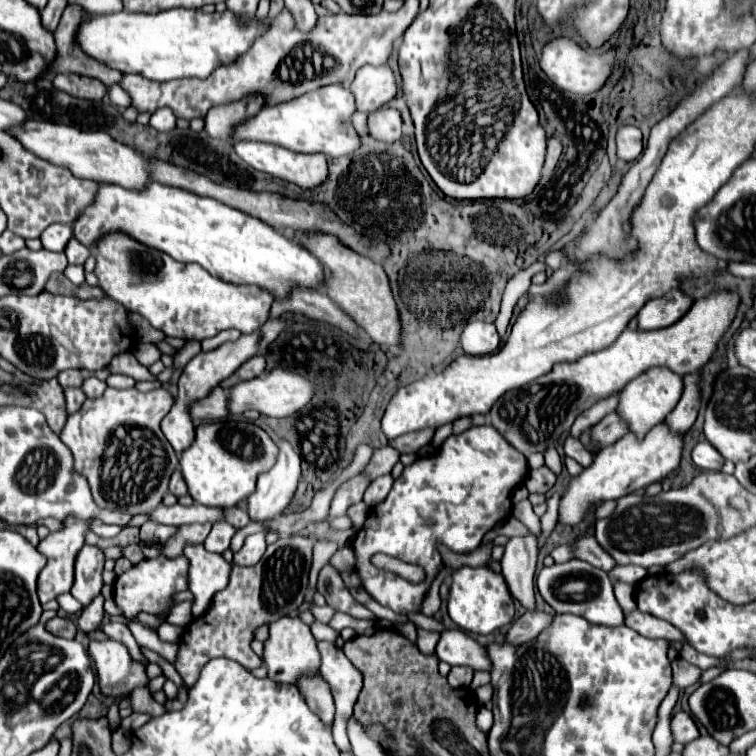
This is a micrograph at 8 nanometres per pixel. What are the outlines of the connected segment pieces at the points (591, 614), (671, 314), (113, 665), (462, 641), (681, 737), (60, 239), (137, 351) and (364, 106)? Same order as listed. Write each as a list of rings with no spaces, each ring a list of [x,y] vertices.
[[[568,560],[564,564],[554,564],[550,568],[542,568],[536,586],[542,594],[542,598],[556,610],[556,614],[578,614],[584,616],[592,624],[604,624],[604,626],[618,626],[624,624],[622,608],[618,606],[612,582],[604,570],[594,568],[588,562],[582,560]]]
[[[670,292],[662,298],[648,300],[642,306],[642,312],[638,312],[638,330],[660,330],[672,326],[676,320],[680,320],[688,308],[692,306],[692,300],[682,292]]]
[[[94,640],[90,642],[88,652],[94,662],[102,694],[128,696],[136,686],[144,686],[148,682],[144,664],[132,660],[128,648],[122,642]]]
[[[460,628],[444,630],[440,634],[436,654],[442,662],[448,662],[450,666],[470,666],[474,670],[490,668],[490,660],[484,648]]]
[[[676,712],[674,718],[672,718],[672,736],[676,742],[682,742],[682,744],[688,744],[692,740],[696,740],[700,736],[694,720],[690,718],[688,712]]]
[[[52,224],[52,226],[48,226],[48,228],[42,232],[40,240],[42,240],[42,244],[44,244],[46,250],[62,252],[72,236],[74,236],[72,226],[68,226],[68,224]]]
[[[140,344],[134,348],[134,356],[140,364],[144,364],[148,368],[160,358],[160,350],[154,344]]]
[[[388,64],[382,66],[362,66],[350,86],[356,108],[360,112],[372,112],[388,104],[396,96],[396,78]]]

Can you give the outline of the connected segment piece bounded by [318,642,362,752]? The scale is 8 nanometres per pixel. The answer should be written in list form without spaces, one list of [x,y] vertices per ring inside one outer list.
[[[318,642],[318,652],[322,656],[320,674],[328,680],[336,704],[334,718],[334,742],[340,752],[352,752],[346,720],[352,716],[352,706],[362,690],[362,674],[352,666],[352,662],[344,656],[344,652],[332,642]]]

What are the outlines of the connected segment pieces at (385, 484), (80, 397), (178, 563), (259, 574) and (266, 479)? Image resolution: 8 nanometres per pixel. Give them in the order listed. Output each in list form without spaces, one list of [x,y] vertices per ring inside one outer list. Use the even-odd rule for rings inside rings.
[[[390,474],[376,478],[374,484],[370,484],[370,486],[366,488],[366,492],[364,492],[364,504],[366,504],[368,508],[374,508],[376,504],[380,504],[380,502],[388,496],[388,492],[390,492],[390,488],[392,488],[392,482],[394,482],[394,480],[392,480]]]
[[[64,388],[64,396],[66,396],[68,414],[76,412],[82,406],[82,402],[86,400],[86,394],[82,392],[82,388]]]
[[[186,556],[178,558],[146,558],[140,564],[132,566],[128,572],[116,578],[114,584],[114,600],[122,608],[124,618],[134,618],[138,612],[150,612],[158,614],[168,608],[172,594],[186,590],[186,580],[188,578],[188,560]]]
[[[308,536],[280,538],[266,548],[258,564],[232,564],[228,586],[214,594],[210,608],[202,616],[194,618],[180,638],[180,650],[174,668],[178,670],[186,686],[192,686],[198,680],[198,670],[202,670],[208,660],[218,656],[236,660],[248,670],[262,666],[262,660],[250,648],[250,642],[254,640],[254,630],[264,624],[272,624],[282,614],[292,614],[300,608],[308,586],[312,544],[314,538]]]
[[[278,438],[276,446],[276,464],[258,476],[256,490],[248,498],[248,514],[256,520],[266,520],[282,514],[290,504],[300,480],[300,456],[284,438]]]

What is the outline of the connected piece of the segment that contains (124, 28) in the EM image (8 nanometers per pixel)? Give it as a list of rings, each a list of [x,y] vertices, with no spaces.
[[[174,8],[160,14],[106,14],[86,20],[78,30],[78,42],[82,50],[106,62],[110,68],[122,74],[140,74],[148,80],[168,82],[178,78],[204,78],[214,72],[214,68],[224,64],[234,64],[244,56],[254,42],[266,34],[272,18],[256,20],[254,16],[242,20],[240,16],[226,12],[206,14],[202,10]]]

